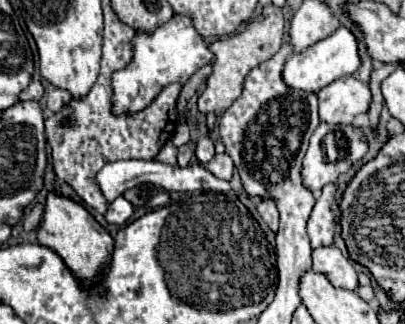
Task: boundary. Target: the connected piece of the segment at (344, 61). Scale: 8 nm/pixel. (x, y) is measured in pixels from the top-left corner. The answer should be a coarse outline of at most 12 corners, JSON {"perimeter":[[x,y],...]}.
{"perimeter":[[346,26],[288,58],[290,88],[318,92],[360,68]]}

